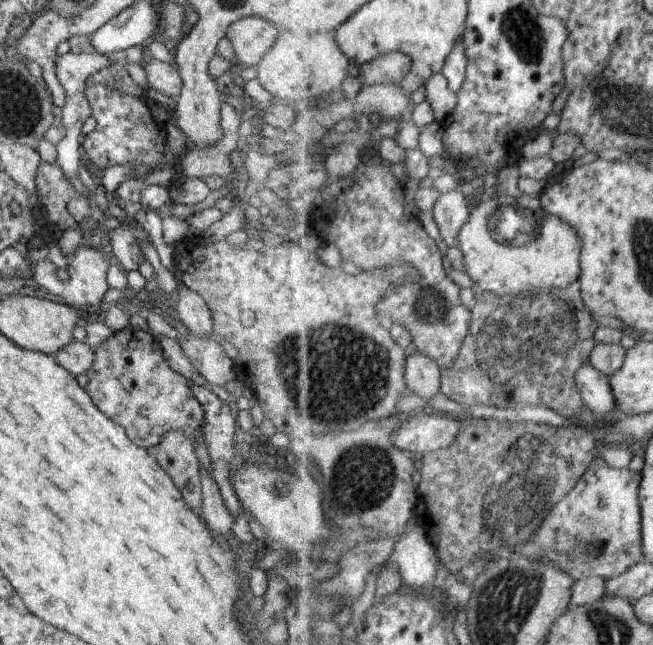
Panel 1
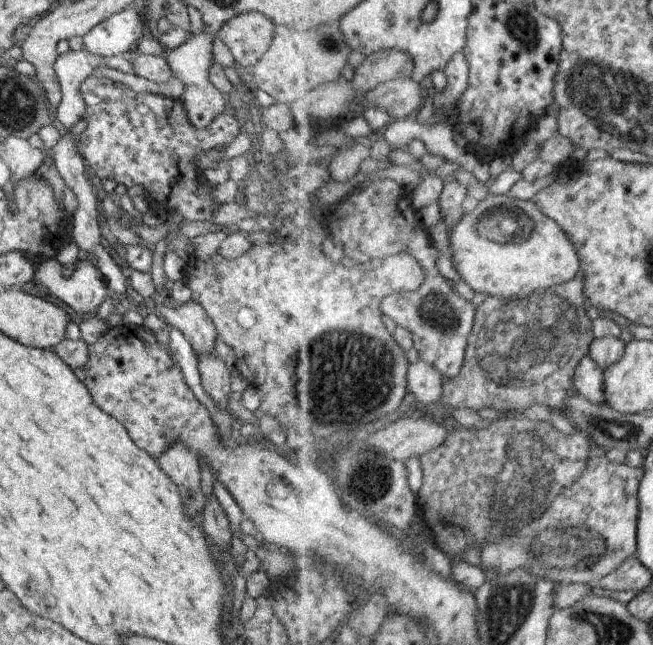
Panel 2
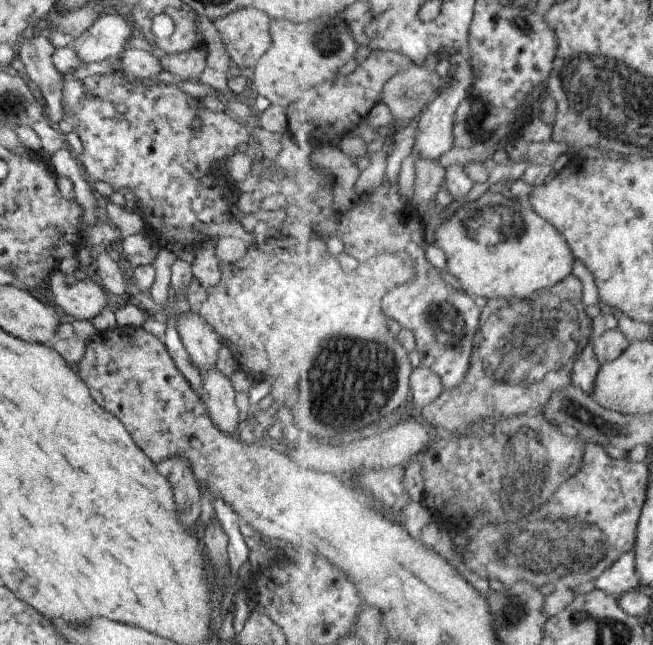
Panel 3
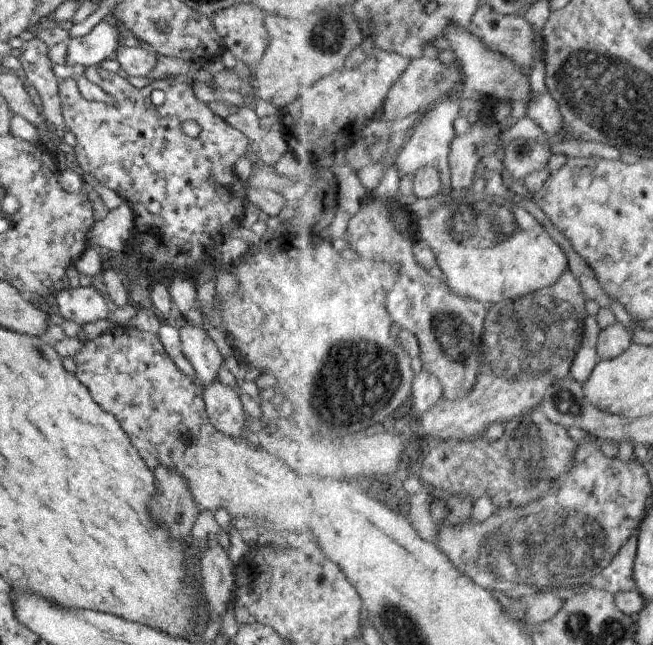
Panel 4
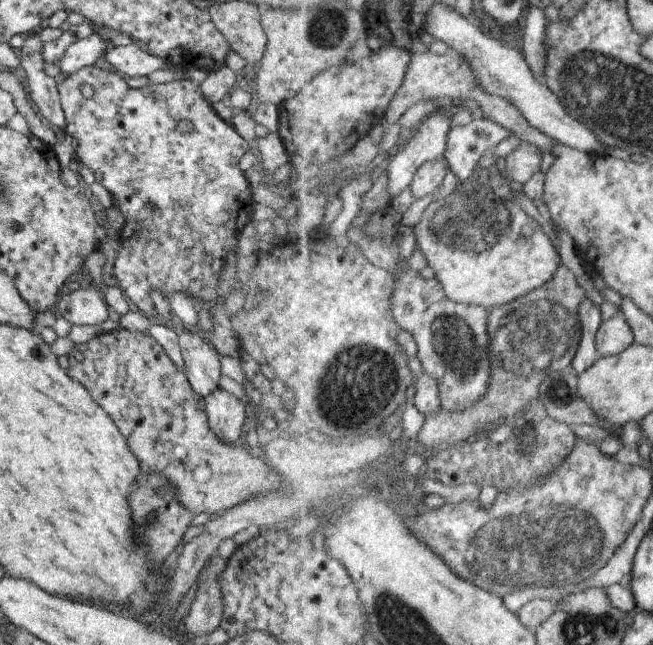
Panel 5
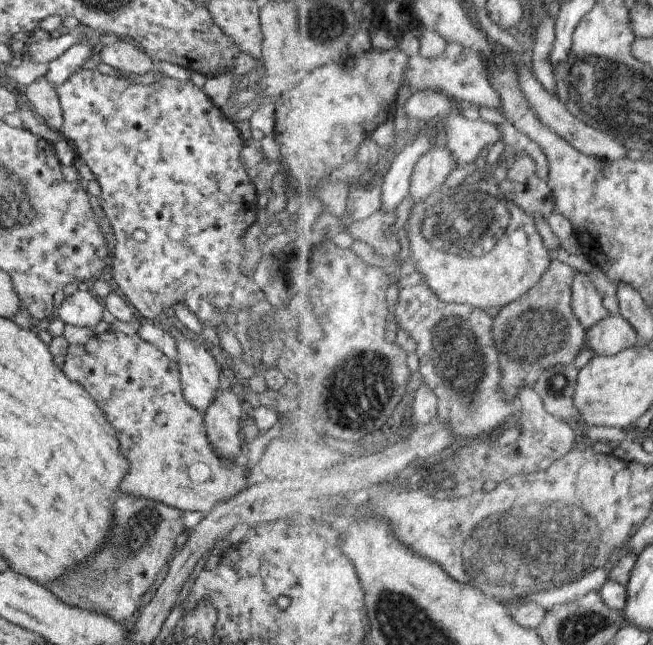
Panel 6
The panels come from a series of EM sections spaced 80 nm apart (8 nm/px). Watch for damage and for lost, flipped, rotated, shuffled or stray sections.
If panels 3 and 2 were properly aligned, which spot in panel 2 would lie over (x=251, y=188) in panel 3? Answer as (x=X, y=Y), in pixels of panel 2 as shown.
(x=251, y=188)

